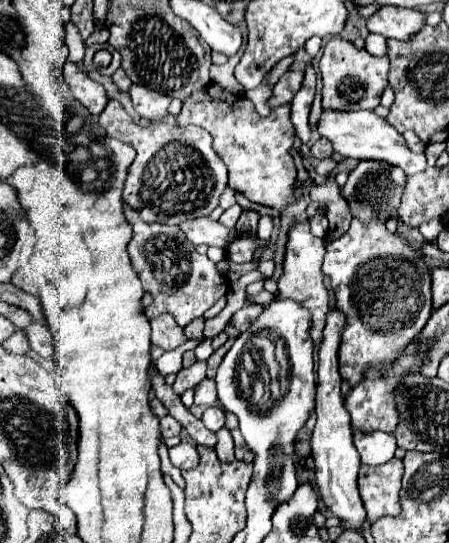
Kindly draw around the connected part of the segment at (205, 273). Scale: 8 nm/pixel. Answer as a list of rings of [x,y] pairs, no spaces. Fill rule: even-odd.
[[[127,203],[123,205],[123,213],[133,227],[133,239],[129,243],[131,265],[139,275],[143,289],[153,295],[153,303],[145,307],[145,315],[155,317],[161,311],[169,311],[181,327],[187,327],[227,293],[227,279],[219,275],[215,263],[207,255],[199,255],[175,225],[143,223],[135,209],[131,209]],[[165,263],[169,267],[169,287],[157,279],[157,269],[165,269]]]

